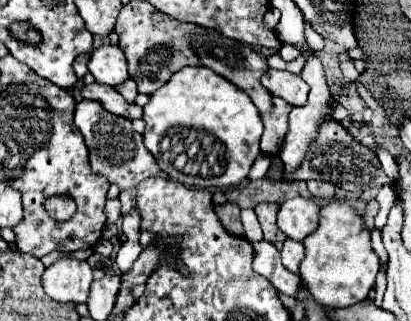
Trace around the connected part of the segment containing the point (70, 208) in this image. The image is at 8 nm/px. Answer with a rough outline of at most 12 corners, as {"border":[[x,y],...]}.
{"border":[[66,195],[50,197],[46,211],[58,221],[74,215],[76,203]]}

